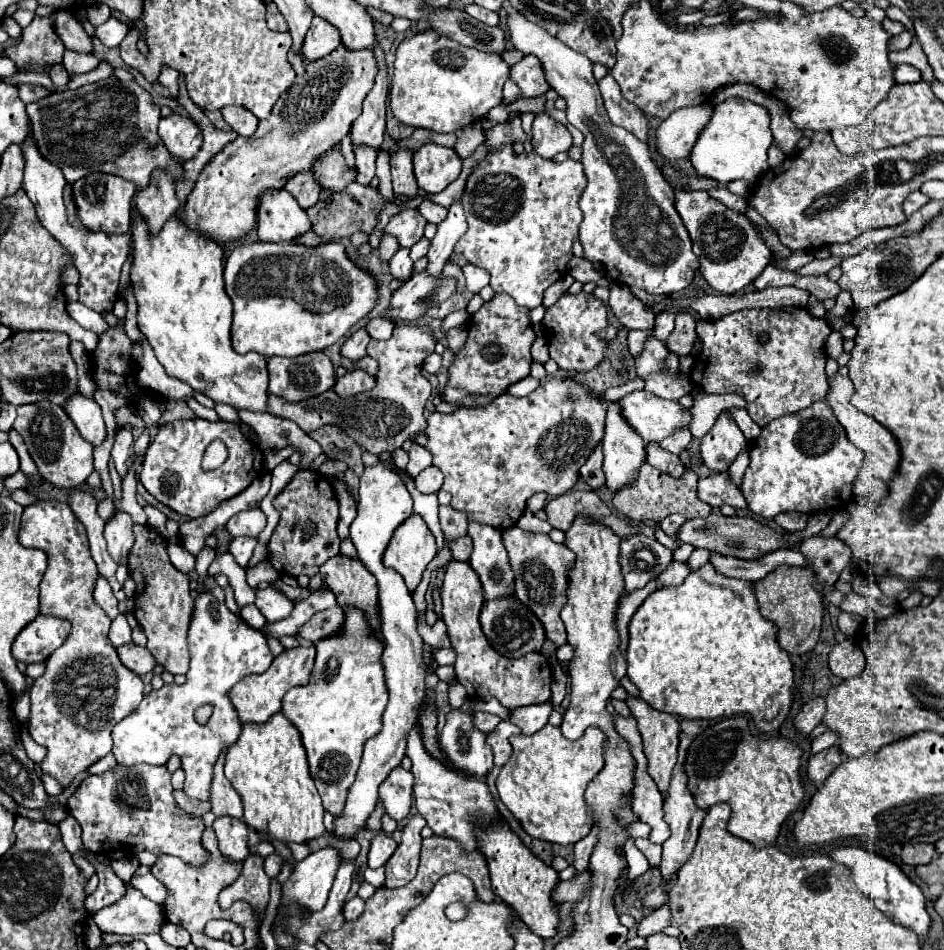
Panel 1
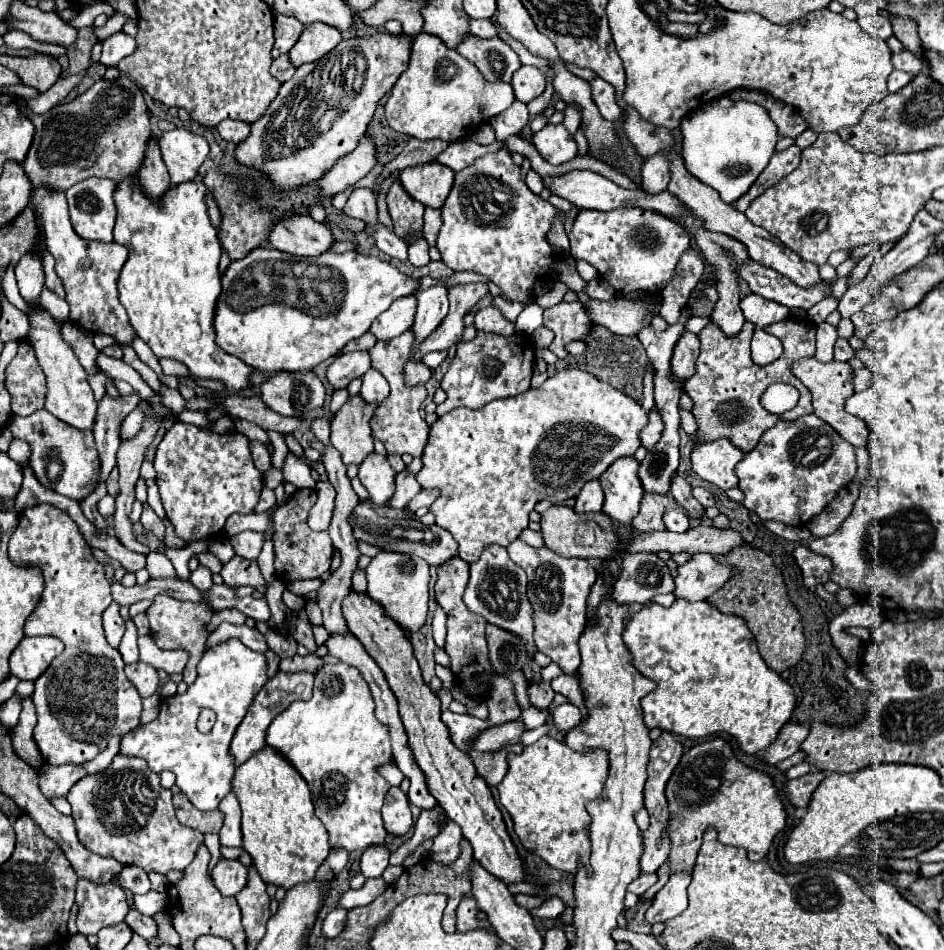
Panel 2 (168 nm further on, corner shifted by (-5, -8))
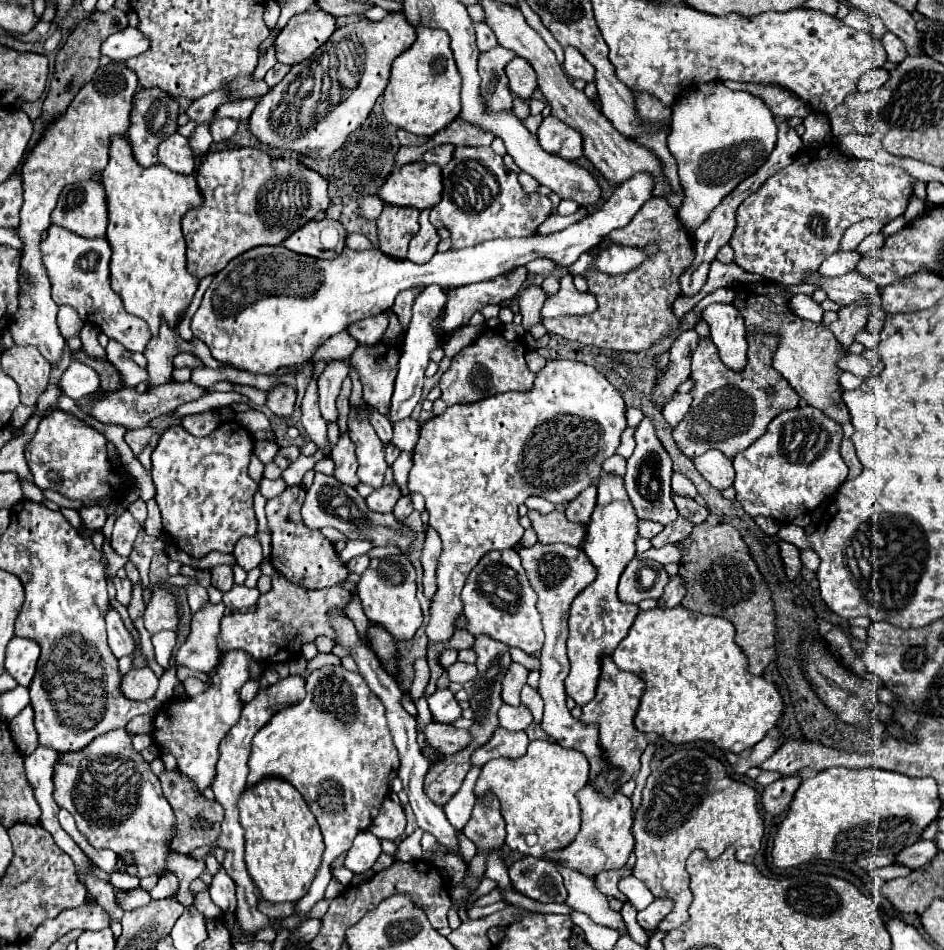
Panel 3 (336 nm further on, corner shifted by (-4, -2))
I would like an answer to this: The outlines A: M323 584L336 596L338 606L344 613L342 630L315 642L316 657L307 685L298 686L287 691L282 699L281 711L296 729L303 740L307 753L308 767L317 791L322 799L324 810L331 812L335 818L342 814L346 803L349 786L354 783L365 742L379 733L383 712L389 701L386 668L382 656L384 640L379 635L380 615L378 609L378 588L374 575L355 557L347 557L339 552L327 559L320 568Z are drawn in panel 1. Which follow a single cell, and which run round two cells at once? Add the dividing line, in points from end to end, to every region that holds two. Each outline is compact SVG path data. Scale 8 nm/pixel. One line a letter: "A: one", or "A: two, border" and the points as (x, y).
A: two, border (342, 608), (346, 605), (353, 605), (360, 609), (364, 613), (367, 622), (377, 632)

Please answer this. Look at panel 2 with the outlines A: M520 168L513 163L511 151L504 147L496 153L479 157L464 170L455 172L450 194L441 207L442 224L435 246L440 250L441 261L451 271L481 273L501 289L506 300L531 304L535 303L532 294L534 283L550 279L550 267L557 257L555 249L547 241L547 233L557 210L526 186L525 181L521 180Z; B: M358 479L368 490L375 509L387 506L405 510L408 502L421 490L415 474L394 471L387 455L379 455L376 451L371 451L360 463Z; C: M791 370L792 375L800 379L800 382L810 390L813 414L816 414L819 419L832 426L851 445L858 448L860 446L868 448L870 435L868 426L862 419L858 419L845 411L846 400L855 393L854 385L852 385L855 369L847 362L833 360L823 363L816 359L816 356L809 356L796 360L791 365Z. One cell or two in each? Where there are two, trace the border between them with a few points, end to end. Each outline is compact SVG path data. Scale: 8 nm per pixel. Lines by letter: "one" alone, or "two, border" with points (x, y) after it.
A: one
B: two, border (397, 472), (394, 478), (395, 487), (386, 505)
C: one

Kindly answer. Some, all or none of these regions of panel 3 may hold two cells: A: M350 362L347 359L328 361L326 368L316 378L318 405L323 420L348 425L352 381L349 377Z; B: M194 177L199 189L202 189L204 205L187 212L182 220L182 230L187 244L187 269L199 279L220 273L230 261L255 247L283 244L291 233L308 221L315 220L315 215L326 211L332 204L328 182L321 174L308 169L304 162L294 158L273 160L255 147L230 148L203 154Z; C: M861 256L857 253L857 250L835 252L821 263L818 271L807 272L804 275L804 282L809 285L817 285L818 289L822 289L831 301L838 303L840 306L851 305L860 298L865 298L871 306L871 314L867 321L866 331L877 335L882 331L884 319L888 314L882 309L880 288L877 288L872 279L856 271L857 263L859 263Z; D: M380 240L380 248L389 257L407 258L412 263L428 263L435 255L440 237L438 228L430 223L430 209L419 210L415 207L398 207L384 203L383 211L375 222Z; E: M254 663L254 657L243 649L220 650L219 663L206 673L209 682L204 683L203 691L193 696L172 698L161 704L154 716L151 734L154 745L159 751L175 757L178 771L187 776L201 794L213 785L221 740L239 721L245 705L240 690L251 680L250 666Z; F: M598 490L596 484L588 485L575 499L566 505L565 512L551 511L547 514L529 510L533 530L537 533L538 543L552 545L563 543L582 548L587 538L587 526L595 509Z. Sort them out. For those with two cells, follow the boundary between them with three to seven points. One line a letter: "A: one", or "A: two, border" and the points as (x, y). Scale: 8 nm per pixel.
A: two, border (348, 376), (342, 381), (336, 396), (336, 420)
B: one
C: two, border (818, 269), (826, 276), (838, 276), (855, 270)
D: two, border (421, 210), (418, 217), (419, 227), (408, 242), (406, 257)
E: one
F: two, border (564, 512), (570, 520), (582, 522), (586, 526)

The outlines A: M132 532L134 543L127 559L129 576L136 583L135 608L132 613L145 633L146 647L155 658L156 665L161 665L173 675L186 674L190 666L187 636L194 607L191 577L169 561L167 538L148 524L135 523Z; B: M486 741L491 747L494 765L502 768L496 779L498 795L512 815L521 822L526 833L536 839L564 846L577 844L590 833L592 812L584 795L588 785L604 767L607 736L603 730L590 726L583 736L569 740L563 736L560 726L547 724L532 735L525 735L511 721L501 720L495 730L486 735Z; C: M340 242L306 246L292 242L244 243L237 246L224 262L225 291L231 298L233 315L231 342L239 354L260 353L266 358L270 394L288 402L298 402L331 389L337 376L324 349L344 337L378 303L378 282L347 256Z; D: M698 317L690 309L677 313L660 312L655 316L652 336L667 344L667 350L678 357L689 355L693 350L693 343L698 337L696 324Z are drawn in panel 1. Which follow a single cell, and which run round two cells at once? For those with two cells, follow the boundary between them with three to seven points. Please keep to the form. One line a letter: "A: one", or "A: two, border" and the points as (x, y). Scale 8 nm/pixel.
A: one
B: two, border (521, 734), (514, 734), (509, 739), (511, 753), (502, 767)
C: two, border (323, 351), (314, 350), (293, 357), (273, 355), (266, 358)
D: two, border (676, 313), (674, 327), (666, 342)

